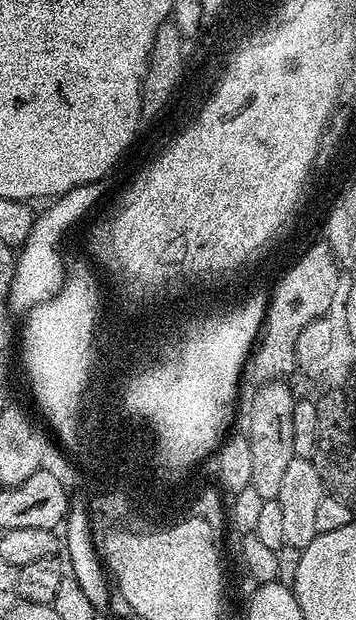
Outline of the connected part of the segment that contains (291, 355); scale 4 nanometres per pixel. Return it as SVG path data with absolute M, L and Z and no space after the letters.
M325 243L311 244L306 252L278 278L277 284L273 288L261 338L248 361L249 372L254 372L256 382L265 383L289 378L289 373L296 369L298 365L297 340L300 339L301 332L314 320L320 319L328 312L329 304L332 302L339 280L339 263L332 255L329 245Z

